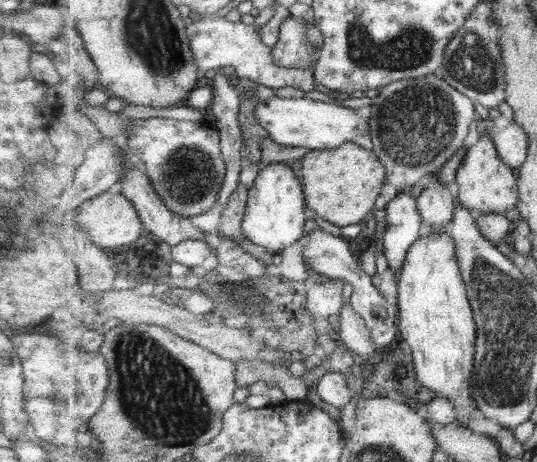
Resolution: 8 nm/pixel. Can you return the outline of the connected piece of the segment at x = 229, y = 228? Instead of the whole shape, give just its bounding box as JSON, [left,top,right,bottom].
[218,187,249,239]

